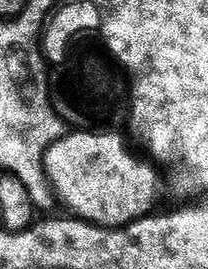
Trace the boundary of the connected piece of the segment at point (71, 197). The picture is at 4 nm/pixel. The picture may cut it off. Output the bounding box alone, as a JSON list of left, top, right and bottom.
[42,130,158,228]

